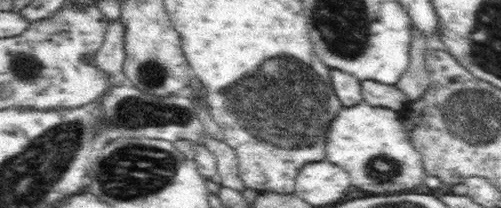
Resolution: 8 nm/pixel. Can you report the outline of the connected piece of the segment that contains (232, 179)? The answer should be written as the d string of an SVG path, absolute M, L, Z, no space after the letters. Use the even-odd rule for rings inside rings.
M206 136L203 145L213 152L217 159L218 175L221 177L220 184L224 187L236 189L237 192L244 191L244 182L238 176L239 161L235 149L211 136Z

